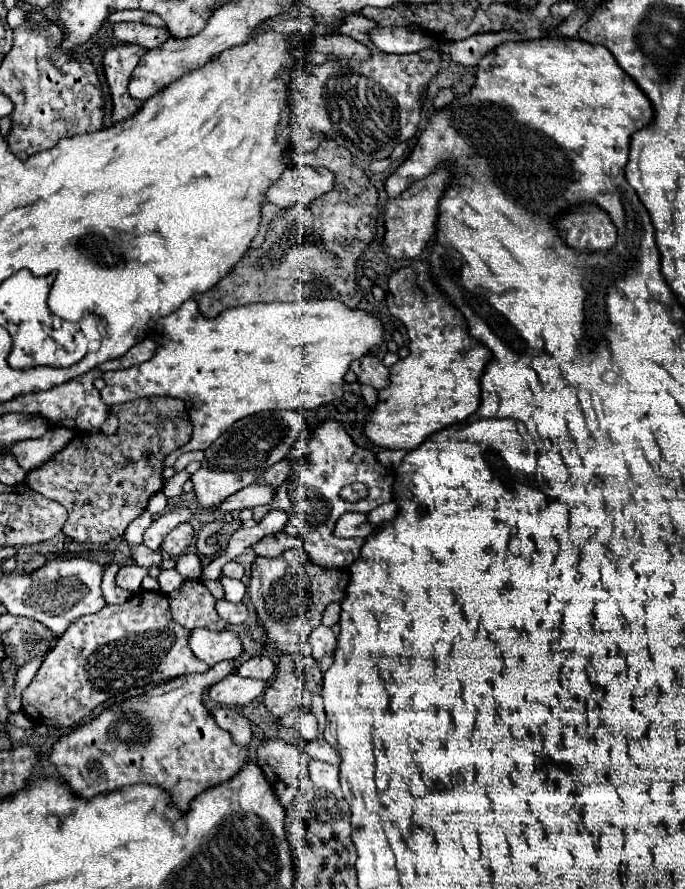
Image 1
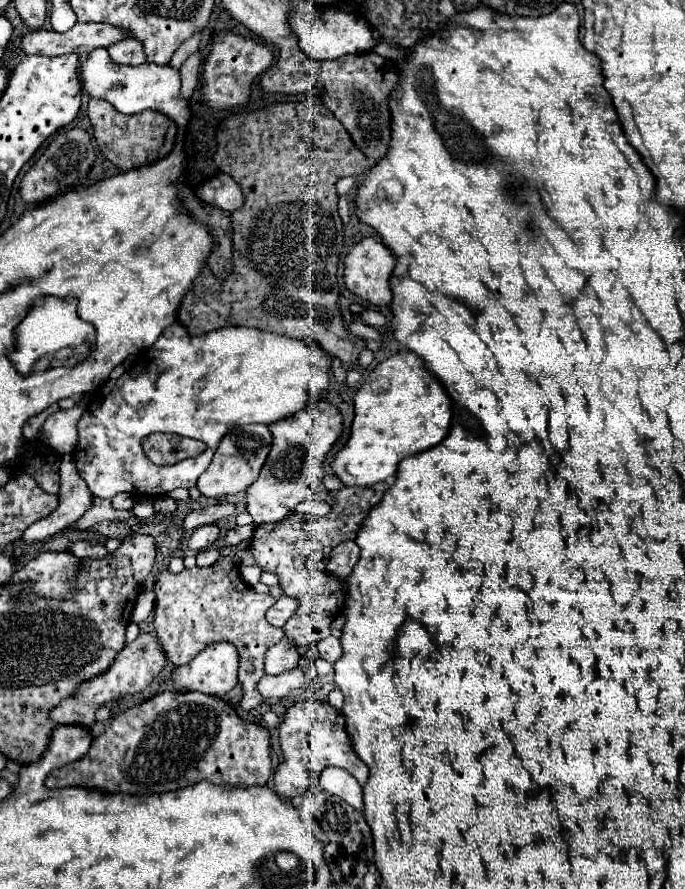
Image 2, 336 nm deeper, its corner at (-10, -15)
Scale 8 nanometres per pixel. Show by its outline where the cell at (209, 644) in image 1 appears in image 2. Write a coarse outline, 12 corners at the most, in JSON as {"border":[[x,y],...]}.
{"border":[[214,643],[176,667],[162,691],[222,697],[238,683],[238,651]]}

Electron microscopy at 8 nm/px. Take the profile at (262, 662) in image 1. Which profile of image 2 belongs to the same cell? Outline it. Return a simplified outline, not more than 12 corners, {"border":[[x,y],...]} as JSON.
{"border":[[282,637],[266,653],[266,673],[298,667],[300,653]]}

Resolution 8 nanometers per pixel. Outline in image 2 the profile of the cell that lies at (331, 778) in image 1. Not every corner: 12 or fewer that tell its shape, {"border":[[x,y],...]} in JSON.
{"border":[[346,769],[322,771],[324,791],[362,809],[362,787]]}

